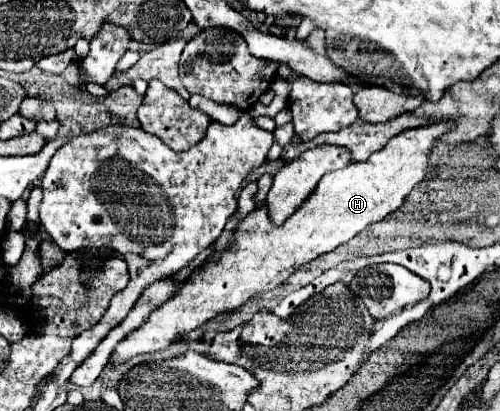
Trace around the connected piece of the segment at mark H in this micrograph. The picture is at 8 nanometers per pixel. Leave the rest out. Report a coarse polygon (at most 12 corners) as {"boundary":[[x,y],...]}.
{"boundary":[[443,123],[327,173],[283,227],[265,205],[113,349],[167,349],[403,205]]}

